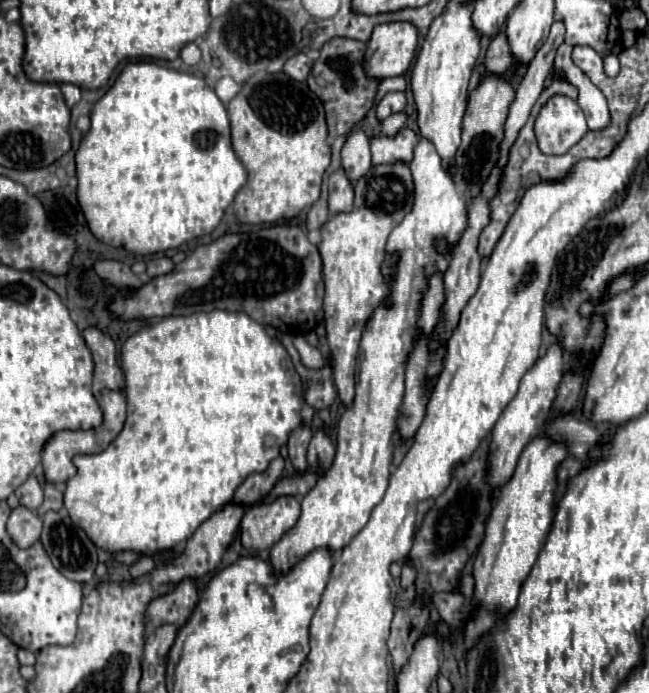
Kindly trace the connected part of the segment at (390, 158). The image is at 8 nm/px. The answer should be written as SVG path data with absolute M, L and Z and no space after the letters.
M404 127L394 137L376 135L372 137L372 163L394 163L396 159L404 159L406 163L412 159L412 147L416 145L418 135Z

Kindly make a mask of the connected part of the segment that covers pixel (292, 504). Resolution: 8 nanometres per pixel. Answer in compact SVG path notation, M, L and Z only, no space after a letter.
M280 497L274 503L258 503L246 509L240 525L242 545L250 551L268 551L300 517L296 497Z

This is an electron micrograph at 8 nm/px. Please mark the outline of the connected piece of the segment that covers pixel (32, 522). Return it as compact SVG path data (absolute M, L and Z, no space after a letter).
M16 507L8 519L8 533L12 535L14 543L18 547L30 547L32 543L36 543L40 539L40 533L42 533L42 519L26 509L26 507Z

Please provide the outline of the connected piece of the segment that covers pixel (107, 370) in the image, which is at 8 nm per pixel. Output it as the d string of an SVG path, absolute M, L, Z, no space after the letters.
M96 327L84 329L84 339L94 357L94 395L98 397L102 389L122 389L122 373L116 361L114 341Z

